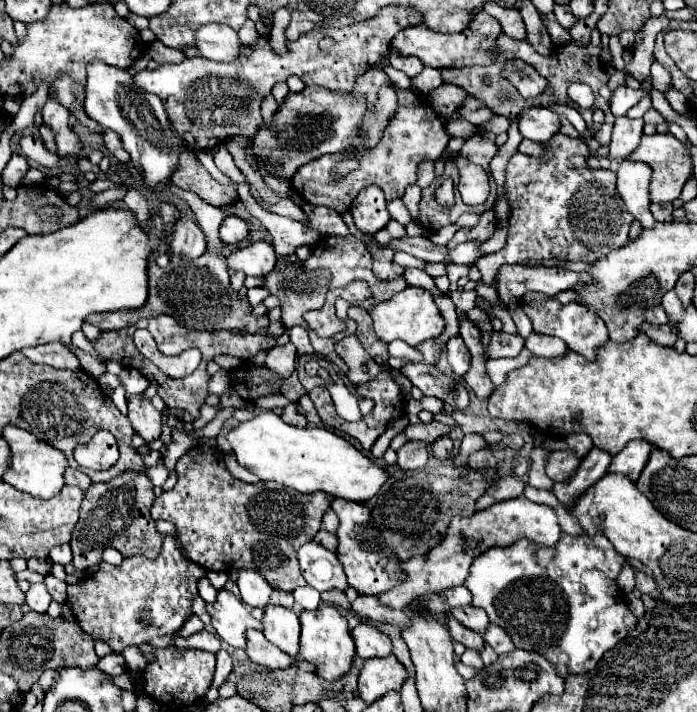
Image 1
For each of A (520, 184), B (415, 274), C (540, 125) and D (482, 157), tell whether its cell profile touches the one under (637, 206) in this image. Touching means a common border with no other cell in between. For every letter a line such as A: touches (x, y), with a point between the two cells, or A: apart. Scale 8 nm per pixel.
A: touches (621, 198)
B: apart
C: apart
D: apart

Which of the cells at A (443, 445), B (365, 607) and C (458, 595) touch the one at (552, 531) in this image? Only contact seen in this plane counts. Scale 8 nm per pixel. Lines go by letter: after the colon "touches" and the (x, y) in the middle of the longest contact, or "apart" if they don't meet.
A: apart
B: touches (388, 605)
C: touches (453, 585)

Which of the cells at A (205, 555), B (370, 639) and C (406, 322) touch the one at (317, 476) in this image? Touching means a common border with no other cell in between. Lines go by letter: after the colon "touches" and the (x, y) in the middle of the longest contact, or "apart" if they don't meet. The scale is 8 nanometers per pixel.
A: touches (296, 489)
B: apart
C: apart

